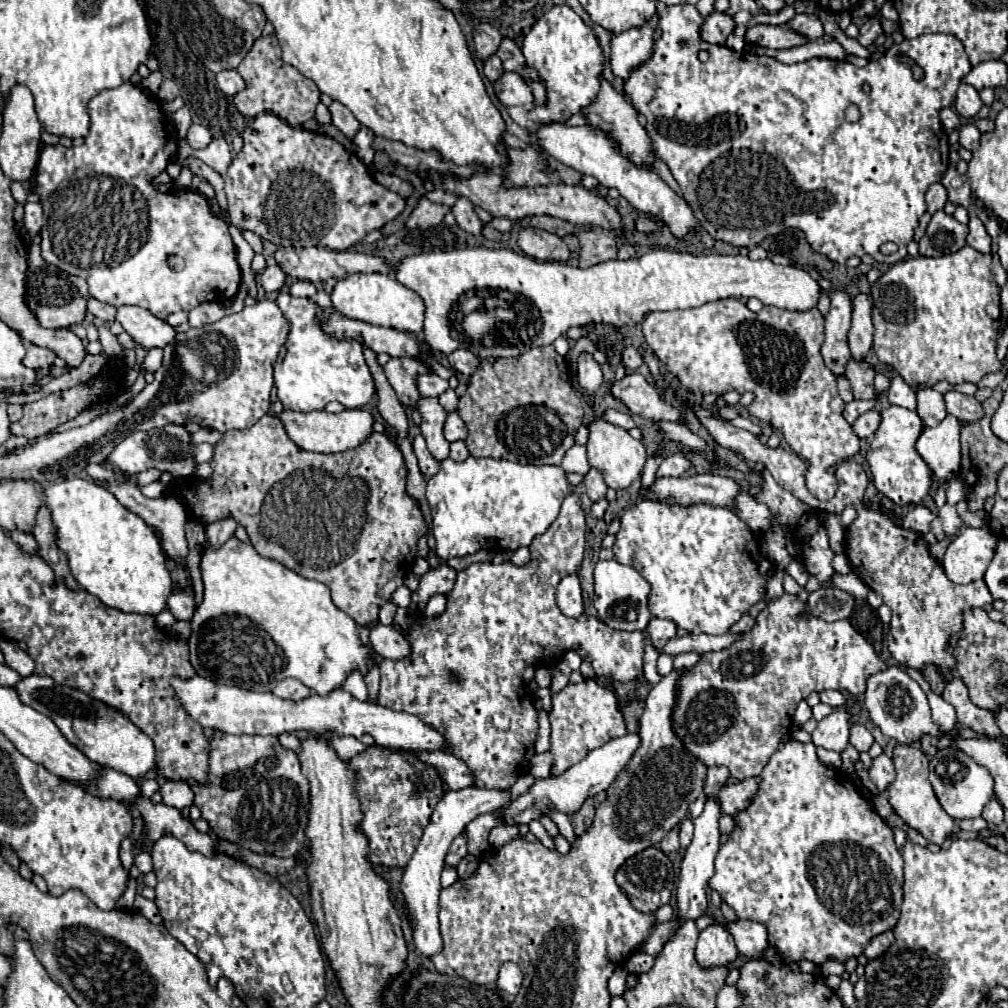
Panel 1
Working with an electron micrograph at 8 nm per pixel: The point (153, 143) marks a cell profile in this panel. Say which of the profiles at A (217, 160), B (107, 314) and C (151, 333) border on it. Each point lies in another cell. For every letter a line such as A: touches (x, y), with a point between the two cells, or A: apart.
A: apart
B: touches (104, 302)
C: touches (143, 308)

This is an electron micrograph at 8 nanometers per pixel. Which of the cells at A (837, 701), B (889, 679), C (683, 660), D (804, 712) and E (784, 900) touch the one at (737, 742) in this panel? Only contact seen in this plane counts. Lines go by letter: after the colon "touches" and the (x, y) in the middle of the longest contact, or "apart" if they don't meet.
A: touches (836, 690)
B: touches (869, 677)
C: touches (695, 665)
D: touches (795, 708)
E: touches (769, 758)

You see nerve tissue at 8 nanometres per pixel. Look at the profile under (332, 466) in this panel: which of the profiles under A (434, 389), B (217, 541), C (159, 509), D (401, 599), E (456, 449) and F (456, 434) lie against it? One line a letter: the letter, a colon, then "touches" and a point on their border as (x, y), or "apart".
A: apart
B: touches (224, 518)
C: touches (180, 501)
D: touches (395, 590)
E: apart
F: apart

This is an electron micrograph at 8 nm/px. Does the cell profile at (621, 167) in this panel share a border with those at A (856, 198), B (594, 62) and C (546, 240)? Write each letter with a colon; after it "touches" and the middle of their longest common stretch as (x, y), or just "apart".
A: touches (690, 208)
B: touches (553, 121)
C: apart

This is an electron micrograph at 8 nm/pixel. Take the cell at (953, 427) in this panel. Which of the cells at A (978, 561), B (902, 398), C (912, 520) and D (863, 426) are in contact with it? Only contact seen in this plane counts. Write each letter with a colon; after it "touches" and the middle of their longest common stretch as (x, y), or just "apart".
A: apart
B: apart
C: apart
D: apart

